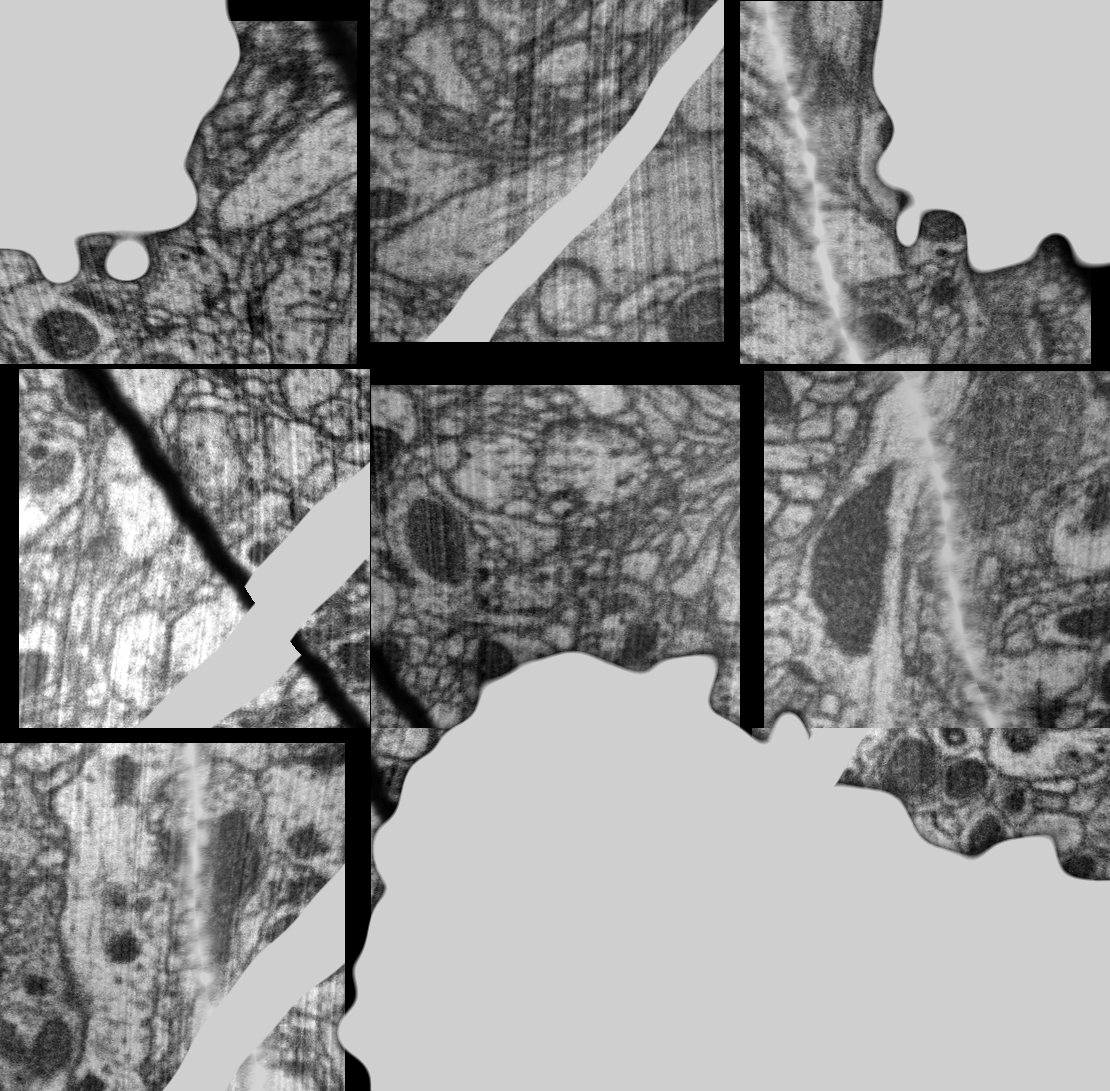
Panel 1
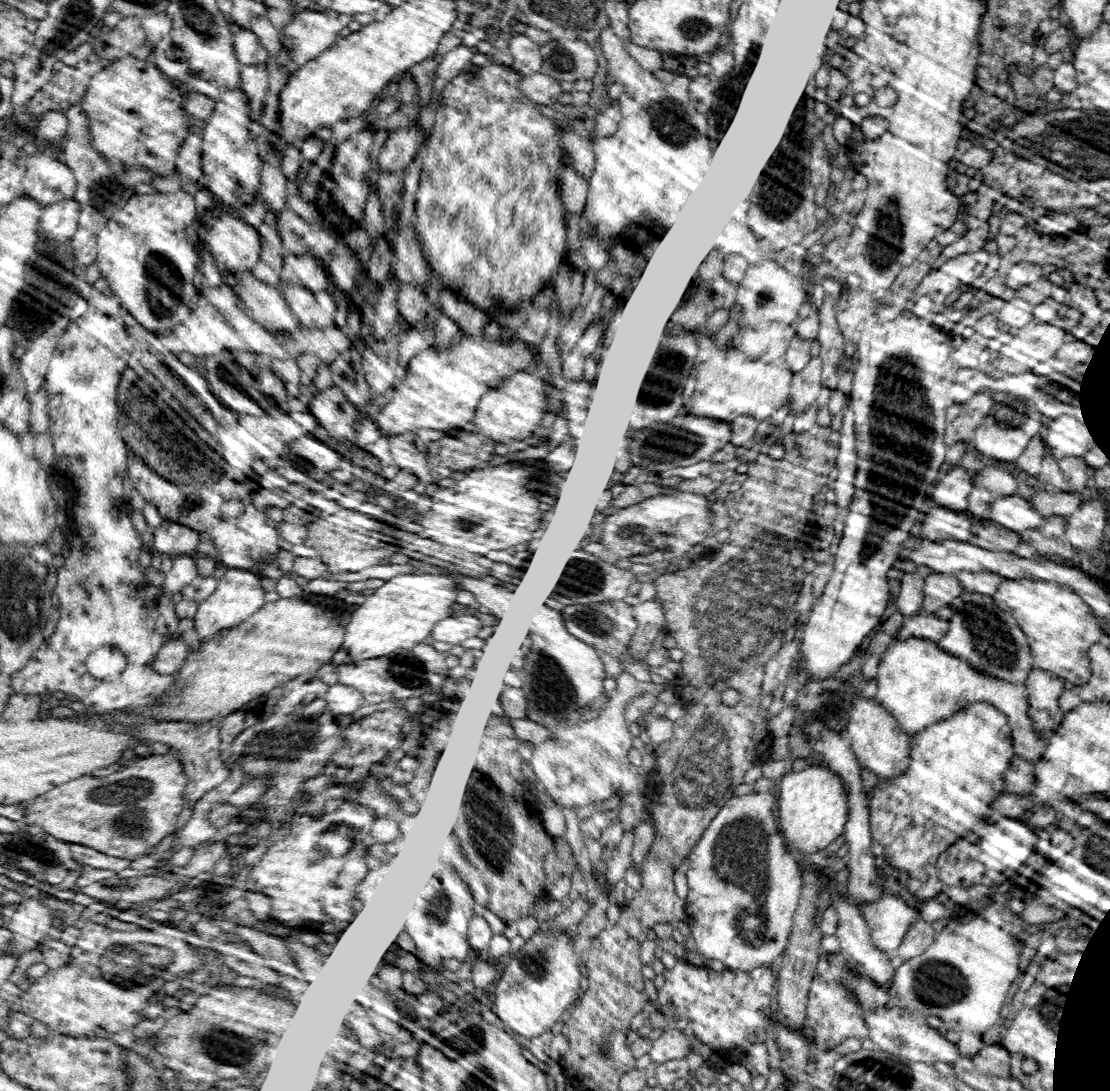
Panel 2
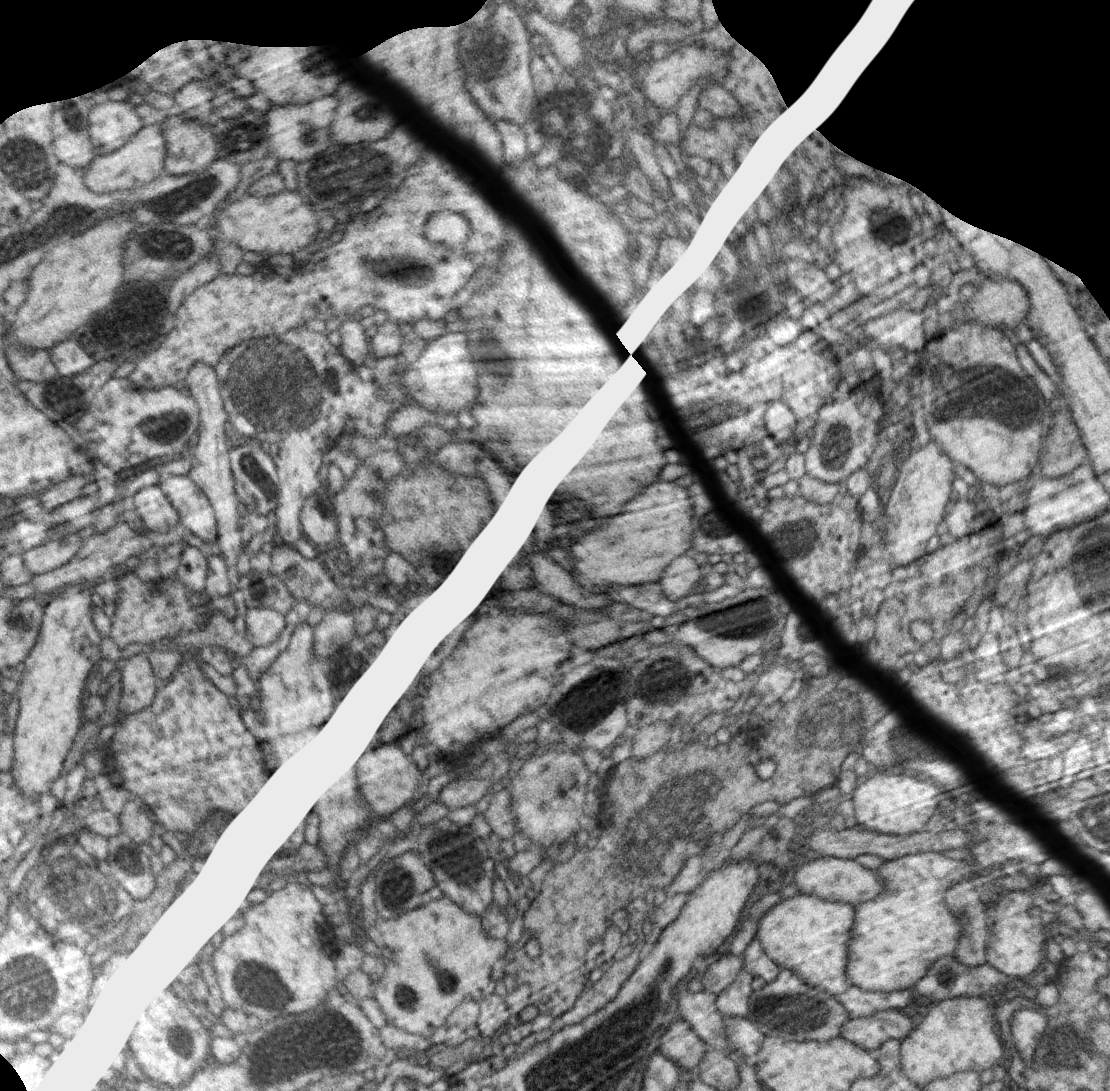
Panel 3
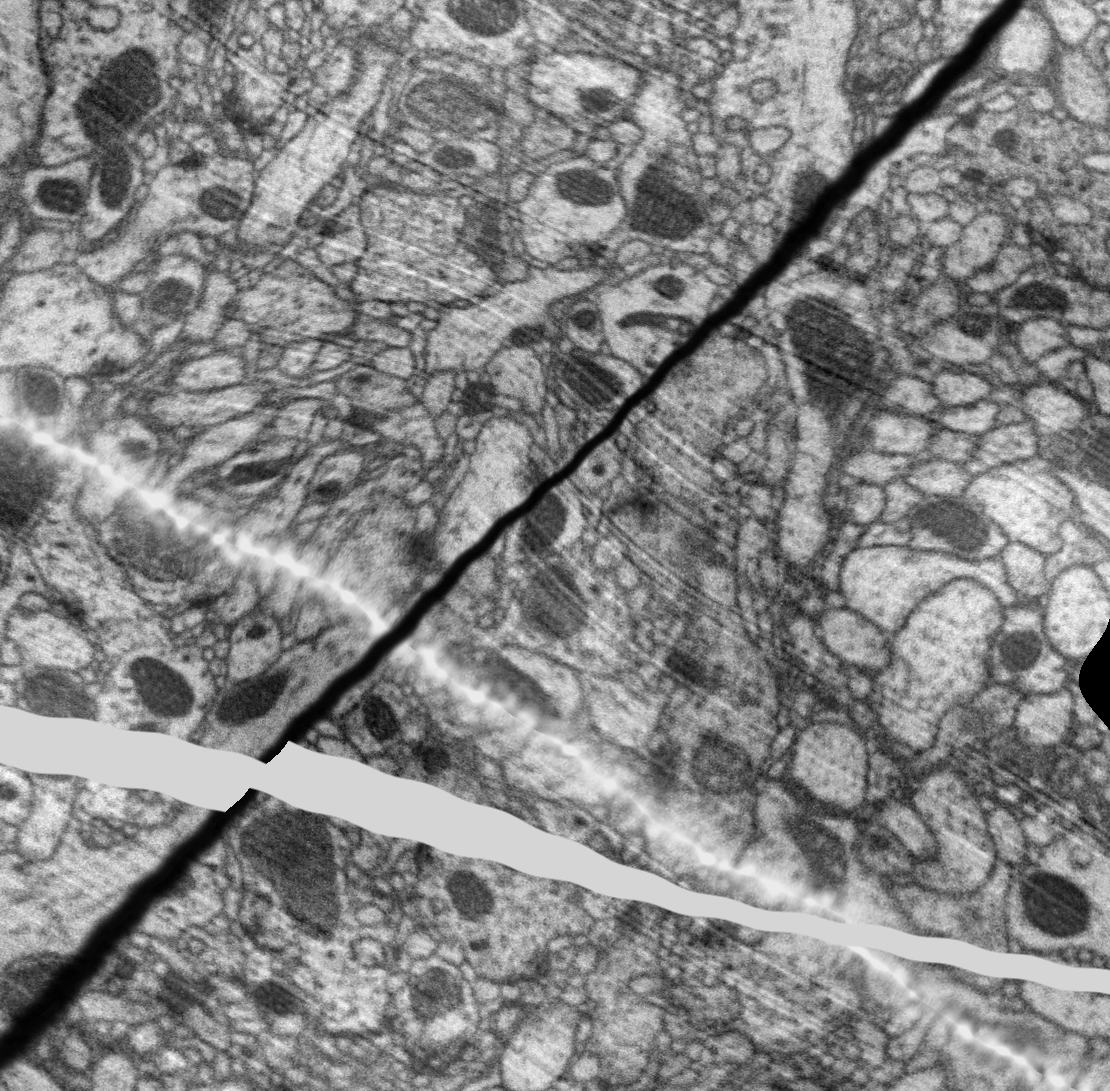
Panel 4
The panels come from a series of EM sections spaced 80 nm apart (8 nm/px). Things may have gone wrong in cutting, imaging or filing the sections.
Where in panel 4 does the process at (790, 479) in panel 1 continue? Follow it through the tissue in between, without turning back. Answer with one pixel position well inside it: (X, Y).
(898, 436)

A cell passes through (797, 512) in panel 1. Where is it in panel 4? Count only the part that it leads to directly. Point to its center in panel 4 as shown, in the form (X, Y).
(911, 397)

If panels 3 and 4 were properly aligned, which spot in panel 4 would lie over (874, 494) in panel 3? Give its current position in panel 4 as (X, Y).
(504, 1003)

